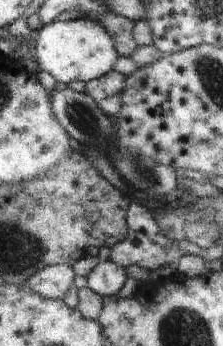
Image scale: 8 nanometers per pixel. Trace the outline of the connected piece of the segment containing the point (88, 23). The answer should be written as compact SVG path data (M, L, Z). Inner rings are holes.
M93 16L78 17L68 21L52 21L38 30L31 44L31 55L41 71L51 74L60 86L73 80L87 82L105 76L117 60L117 50L112 36Z

